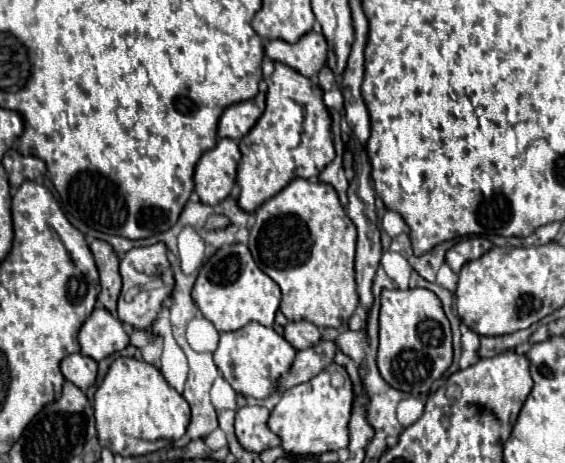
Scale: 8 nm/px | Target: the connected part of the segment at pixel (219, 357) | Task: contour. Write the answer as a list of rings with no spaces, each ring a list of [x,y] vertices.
[[[253,321],[239,331],[221,333],[221,341],[217,351],[213,353],[213,359],[221,375],[229,381],[229,385],[237,393],[261,401],[269,397],[269,391],[273,391],[273,383],[277,383],[277,375],[283,375],[291,367],[295,353],[297,351],[271,327]]]

